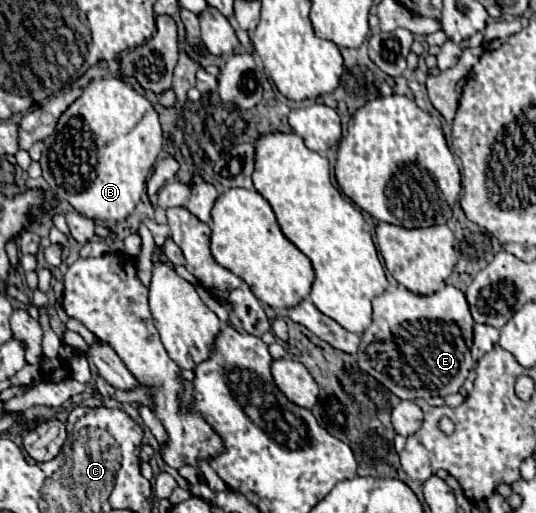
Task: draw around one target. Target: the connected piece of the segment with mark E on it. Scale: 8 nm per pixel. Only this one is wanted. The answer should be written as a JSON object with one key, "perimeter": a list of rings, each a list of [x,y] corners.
{"perimeter":[[[400,285],[392,293],[378,295],[372,305],[372,325],[364,331],[358,349],[360,369],[400,399],[456,393],[474,365],[470,349],[462,339],[462,325],[474,325],[464,293],[454,285],[446,285],[432,295],[418,295]]]}

